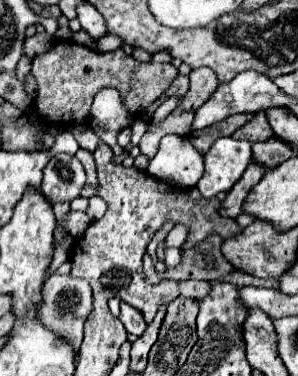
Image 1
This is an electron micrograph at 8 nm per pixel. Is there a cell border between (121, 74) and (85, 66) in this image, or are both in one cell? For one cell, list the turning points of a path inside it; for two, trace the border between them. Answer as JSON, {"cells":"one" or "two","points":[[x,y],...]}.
{"cells":"one","points":[[105,63]]}

